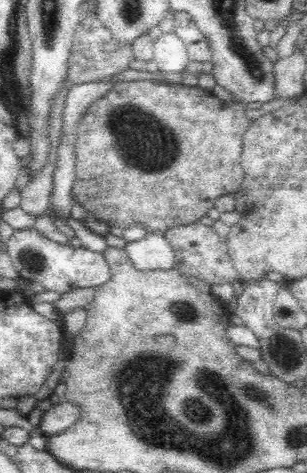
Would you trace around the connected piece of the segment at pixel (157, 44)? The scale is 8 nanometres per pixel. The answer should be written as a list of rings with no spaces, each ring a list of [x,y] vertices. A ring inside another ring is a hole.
[[[174,32],[162,33],[155,39],[153,52],[156,66],[160,72],[184,72],[190,63],[183,41]]]

